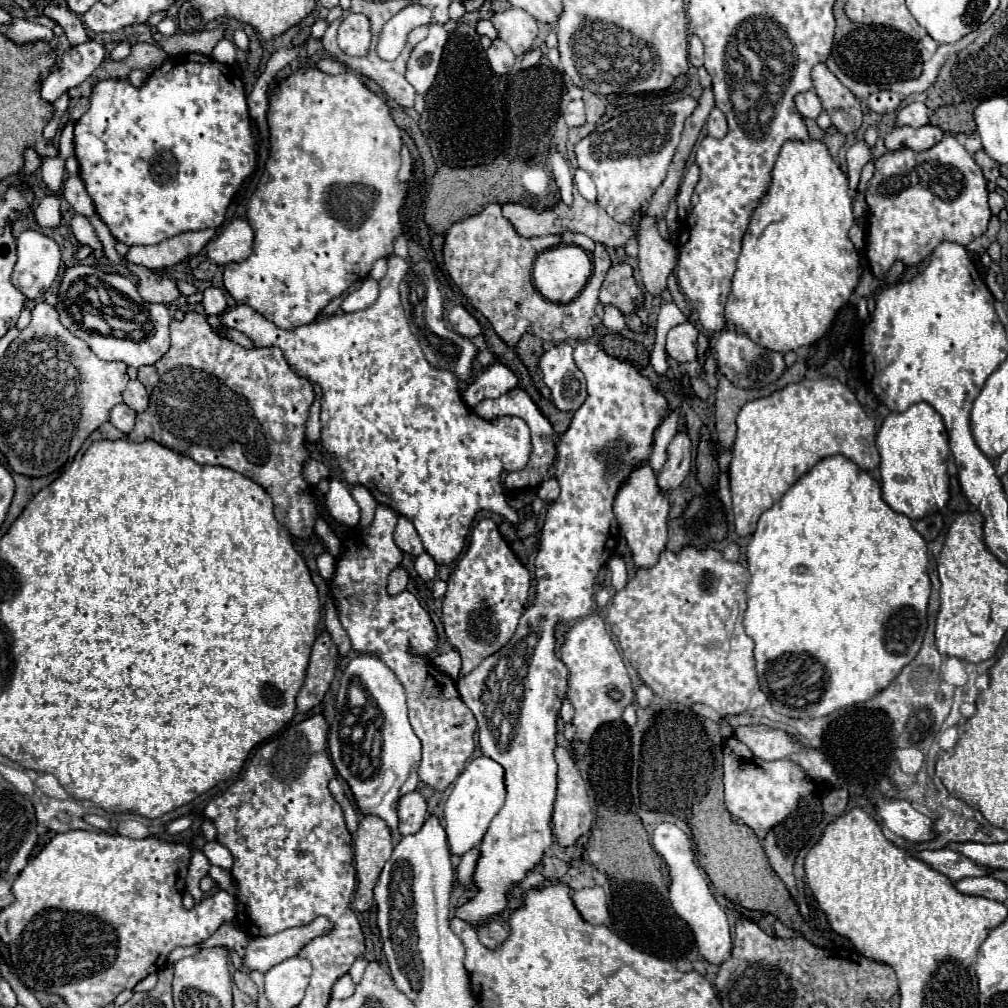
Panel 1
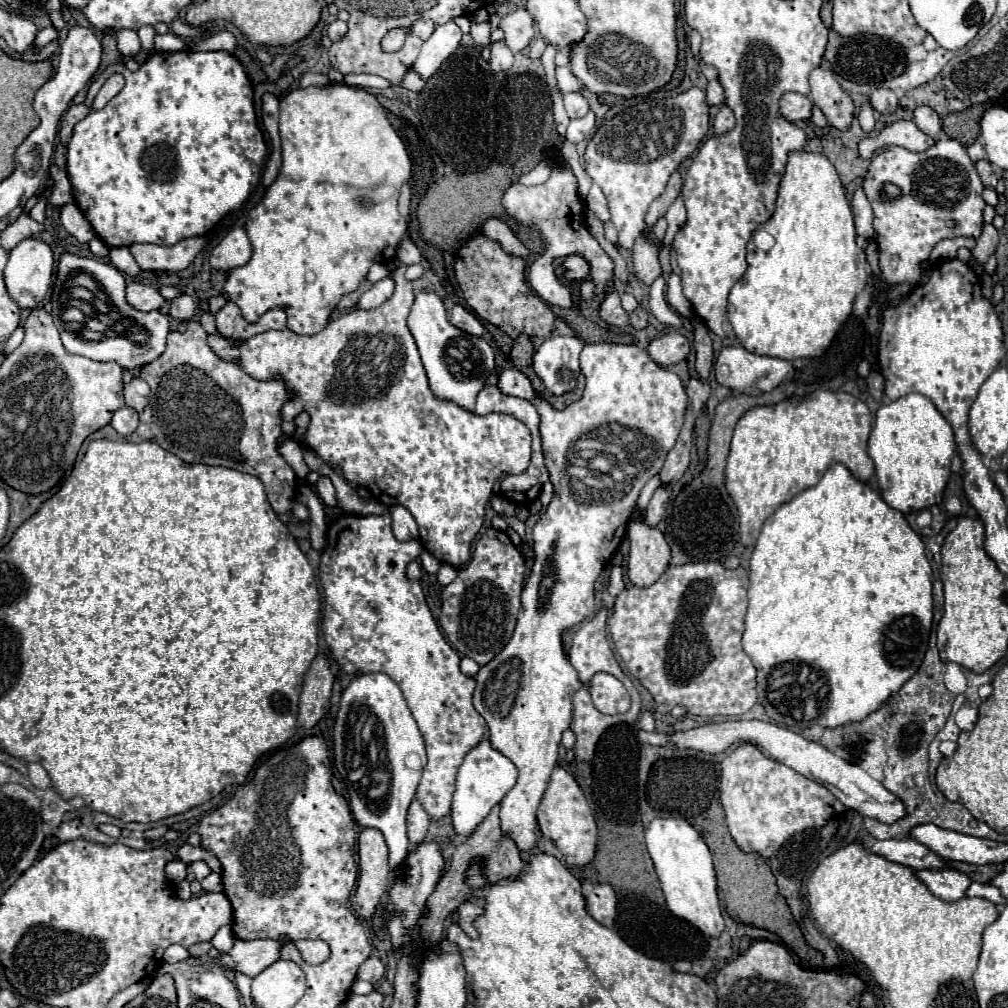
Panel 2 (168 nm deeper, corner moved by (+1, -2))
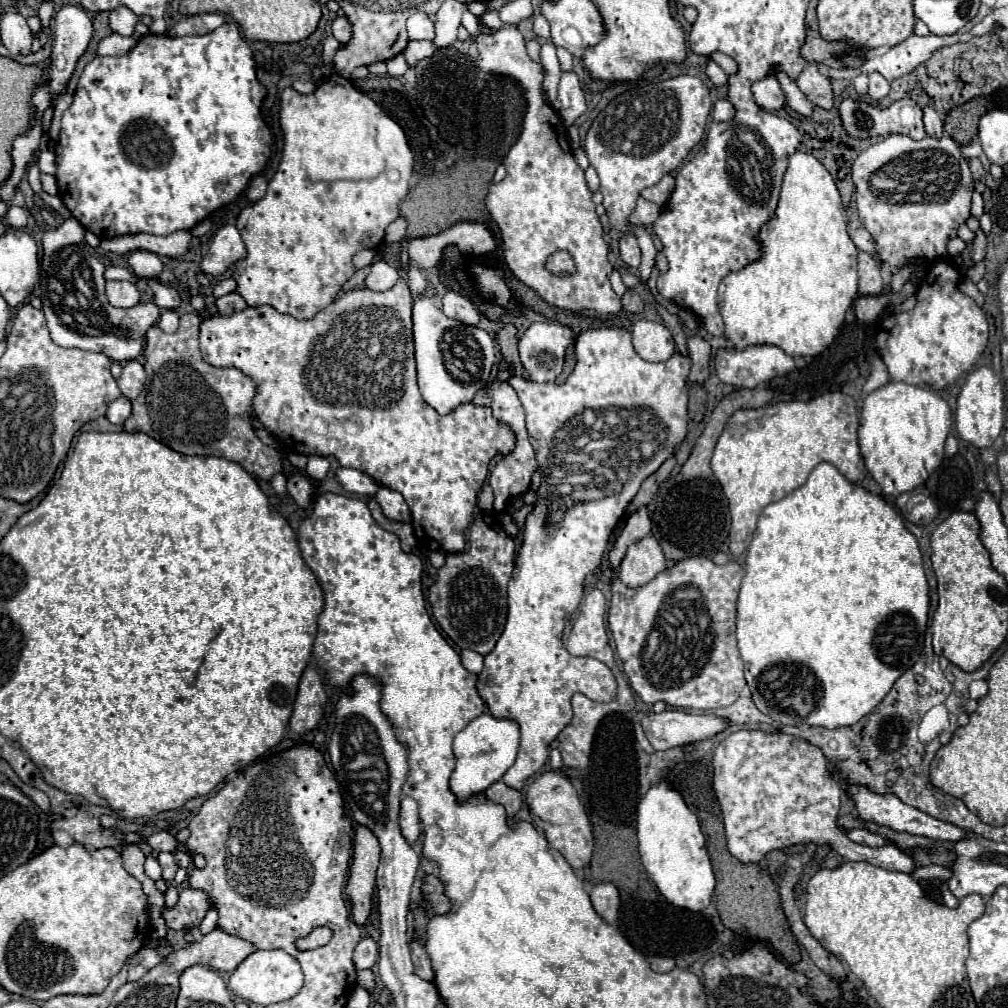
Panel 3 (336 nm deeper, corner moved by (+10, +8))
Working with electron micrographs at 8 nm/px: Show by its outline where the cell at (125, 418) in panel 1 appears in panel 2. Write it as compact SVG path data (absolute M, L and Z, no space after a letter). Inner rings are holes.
M129 407L115 411L113 421L111 421L111 427L123 437L129 437L137 429L137 425L139 425L139 415L135 409L129 409Z

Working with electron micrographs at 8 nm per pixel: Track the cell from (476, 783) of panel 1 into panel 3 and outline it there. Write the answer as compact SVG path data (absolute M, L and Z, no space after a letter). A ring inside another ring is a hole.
M482 713L466 729L462 729L454 737L456 767L450 775L450 791L456 795L456 801L464 803L474 795L484 793L492 783L500 781L516 759L518 741L520 741L520 731L516 723L508 719L494 719L488 713Z

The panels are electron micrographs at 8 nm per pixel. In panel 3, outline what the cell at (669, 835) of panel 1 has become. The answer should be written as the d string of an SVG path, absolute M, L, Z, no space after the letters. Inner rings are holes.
M658 783L640 801L636 811L636 835L640 859L664 899L680 909L704 911L714 893L714 873L706 851L706 839L700 831L698 817L668 783Z

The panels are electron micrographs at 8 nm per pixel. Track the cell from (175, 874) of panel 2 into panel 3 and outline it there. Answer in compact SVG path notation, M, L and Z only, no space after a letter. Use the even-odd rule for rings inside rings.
M146 857L146 863L144 863L144 871L146 871L146 875L152 879L152 881L158 881L158 879L162 879L162 867L160 867L160 863L158 863L158 859L156 857Z

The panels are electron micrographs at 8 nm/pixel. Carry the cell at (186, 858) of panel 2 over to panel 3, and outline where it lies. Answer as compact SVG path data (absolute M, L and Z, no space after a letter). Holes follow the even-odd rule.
M158 831L158 833L150 835L146 841L150 843L150 847L152 847L154 851L170 851L170 853L176 851L176 847L180 845L178 839L176 839L174 835L166 833L166 831Z

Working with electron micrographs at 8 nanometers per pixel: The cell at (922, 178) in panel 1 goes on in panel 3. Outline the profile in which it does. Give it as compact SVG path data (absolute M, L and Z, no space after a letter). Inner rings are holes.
M944 133L942 137L924 137L922 141L914 141L906 135L888 135L882 141L870 145L866 151L862 151L858 155L858 159L852 165L852 179L856 185L856 205L860 211L860 221L862 225L868 229L868 233L872 235L874 243L876 243L876 253L882 259L882 269L886 269L888 273L894 273L900 265L904 265L910 257L926 257L930 261L938 261L938 259L946 259L948 251L946 251L946 241L950 237L956 235L956 229L966 223L966 219L970 217L970 205L972 205L972 193L974 193L974 181L972 181L972 173L968 169L968 161L962 157L960 153L960 145L948 135Z

